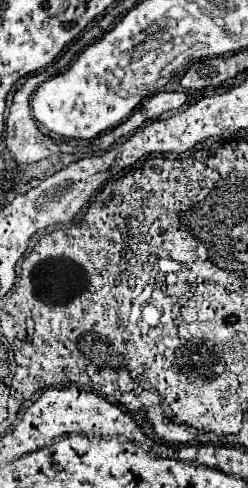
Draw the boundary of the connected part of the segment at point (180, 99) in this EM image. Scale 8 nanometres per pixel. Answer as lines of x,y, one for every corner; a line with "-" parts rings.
158,92
158,94
150,96
144,104
140,104
136,108
136,112
118,128
120,128
122,136
130,134
134,128
142,126
146,120
162,118
162,114
178,110
184,102
186,102
186,94
184,92

